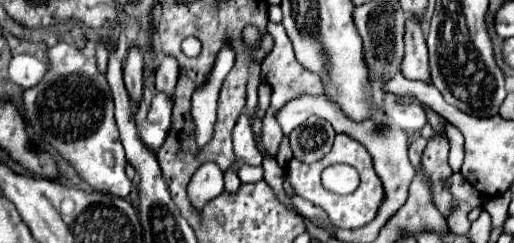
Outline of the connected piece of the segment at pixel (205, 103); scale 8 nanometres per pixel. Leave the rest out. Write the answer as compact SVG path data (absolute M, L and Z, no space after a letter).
M225 43L221 47L221 51L217 53L217 59L215 59L205 83L191 97L191 119L195 123L193 137L197 143L197 149L203 149L213 137L215 107L217 107L219 91L233 65L235 65L235 51L233 51L231 43Z

